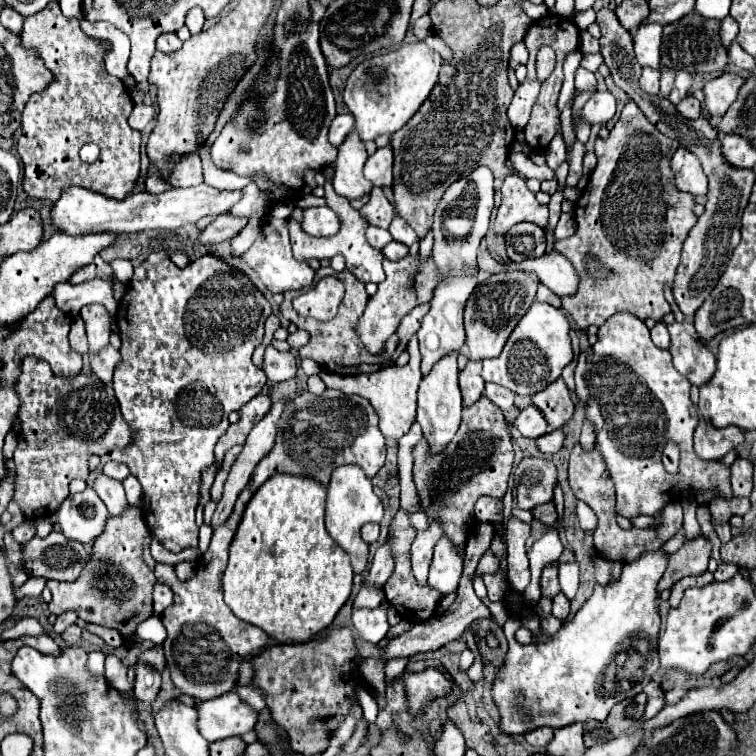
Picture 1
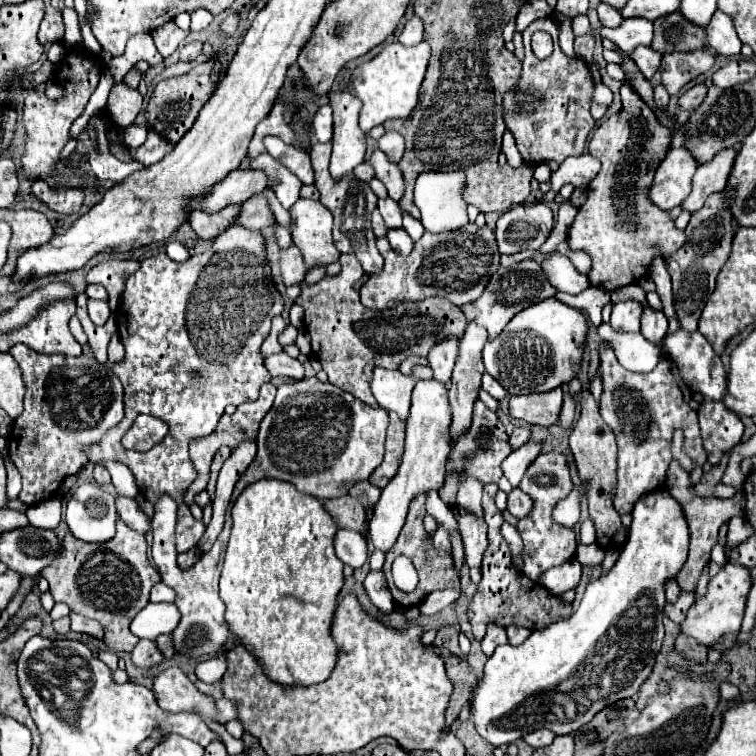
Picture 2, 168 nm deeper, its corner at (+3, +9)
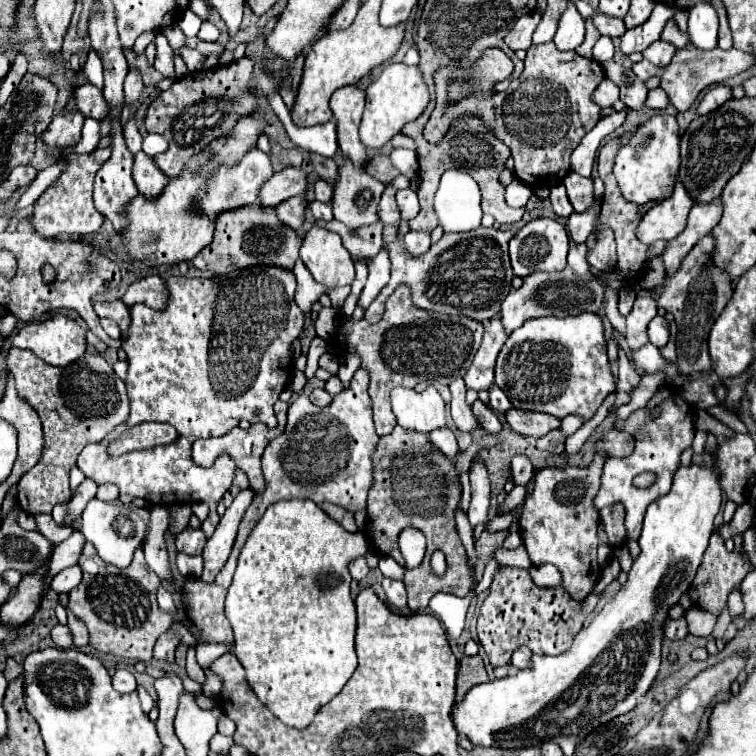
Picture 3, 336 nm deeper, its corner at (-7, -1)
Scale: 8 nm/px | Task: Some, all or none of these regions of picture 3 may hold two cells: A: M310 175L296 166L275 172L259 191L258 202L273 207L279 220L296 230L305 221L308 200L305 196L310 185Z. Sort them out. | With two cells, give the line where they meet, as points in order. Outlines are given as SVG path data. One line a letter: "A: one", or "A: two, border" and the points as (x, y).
A: two, border (304, 195), (290, 196), (273, 207)

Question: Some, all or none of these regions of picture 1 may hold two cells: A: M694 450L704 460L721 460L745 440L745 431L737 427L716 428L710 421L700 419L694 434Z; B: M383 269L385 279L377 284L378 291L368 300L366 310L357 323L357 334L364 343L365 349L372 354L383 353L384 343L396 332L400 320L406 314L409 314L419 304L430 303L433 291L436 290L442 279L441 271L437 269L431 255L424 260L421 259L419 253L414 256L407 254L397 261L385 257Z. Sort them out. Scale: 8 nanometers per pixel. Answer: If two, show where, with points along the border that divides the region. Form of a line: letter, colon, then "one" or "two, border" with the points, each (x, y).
A: one
B: one

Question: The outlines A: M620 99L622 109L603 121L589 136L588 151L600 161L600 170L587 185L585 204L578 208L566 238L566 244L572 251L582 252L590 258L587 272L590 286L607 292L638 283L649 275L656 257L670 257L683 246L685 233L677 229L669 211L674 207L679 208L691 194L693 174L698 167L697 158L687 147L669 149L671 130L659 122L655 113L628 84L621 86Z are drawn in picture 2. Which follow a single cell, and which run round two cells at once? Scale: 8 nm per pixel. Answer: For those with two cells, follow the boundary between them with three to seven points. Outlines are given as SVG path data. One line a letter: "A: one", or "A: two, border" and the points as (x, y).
A: two, border (670, 149), (654, 170), (652, 184), (648, 192), (649, 198), (653, 202), (669, 210)

